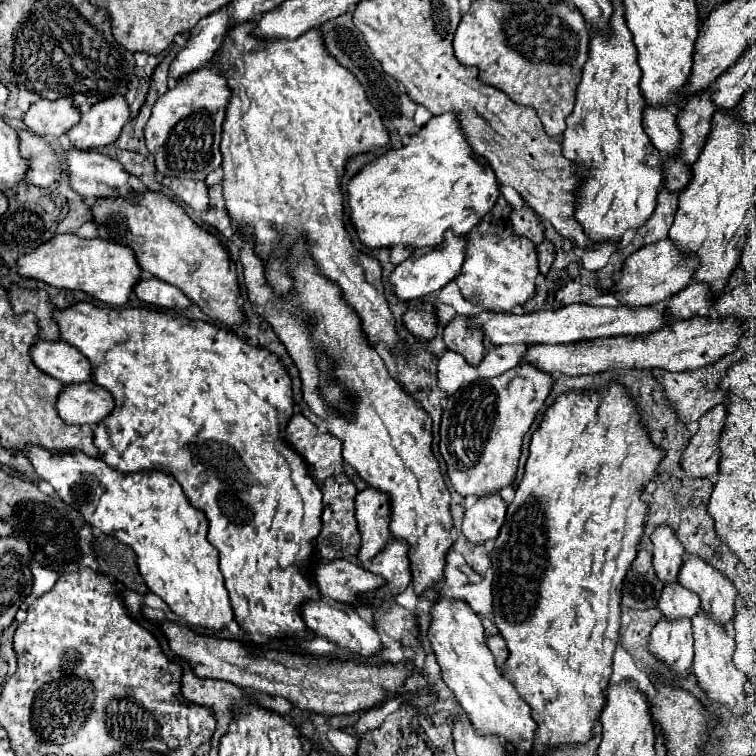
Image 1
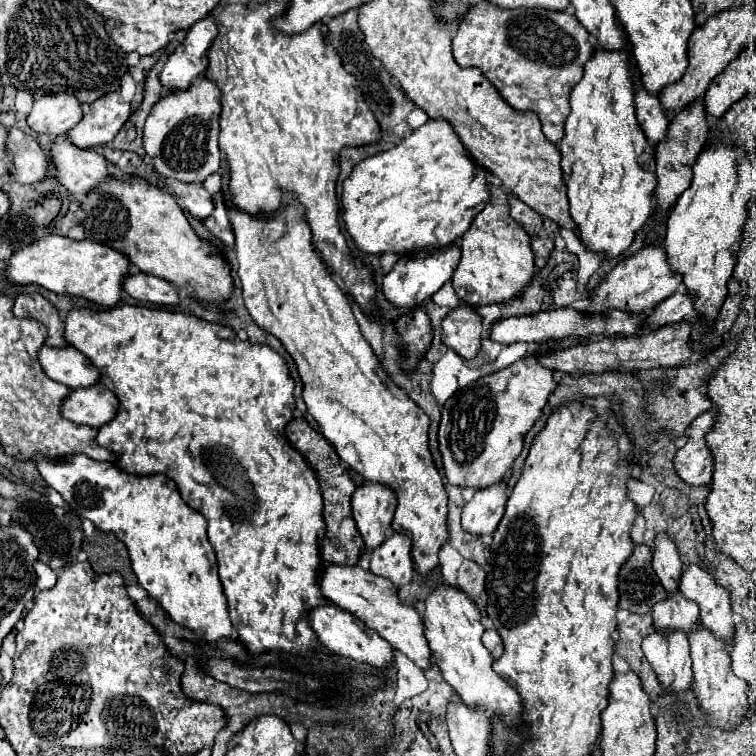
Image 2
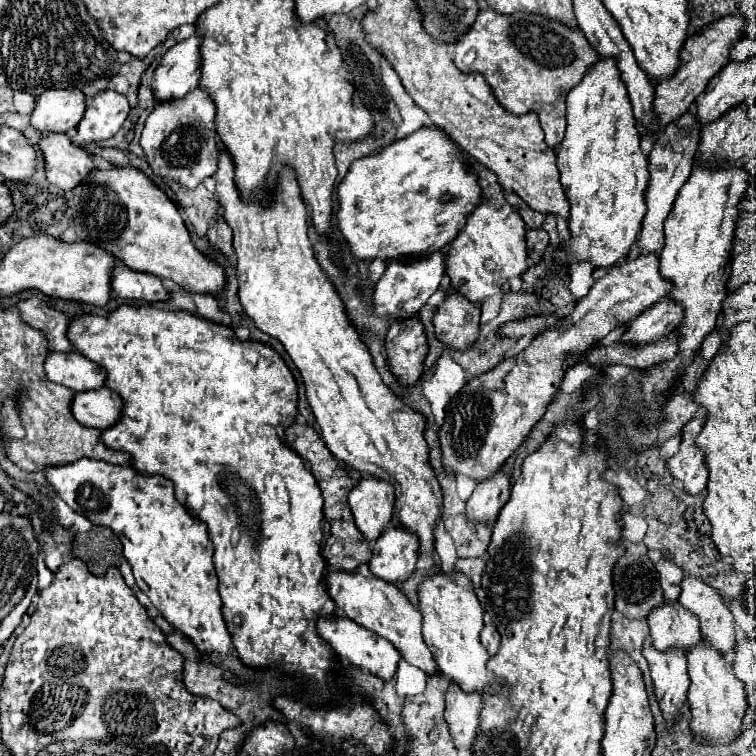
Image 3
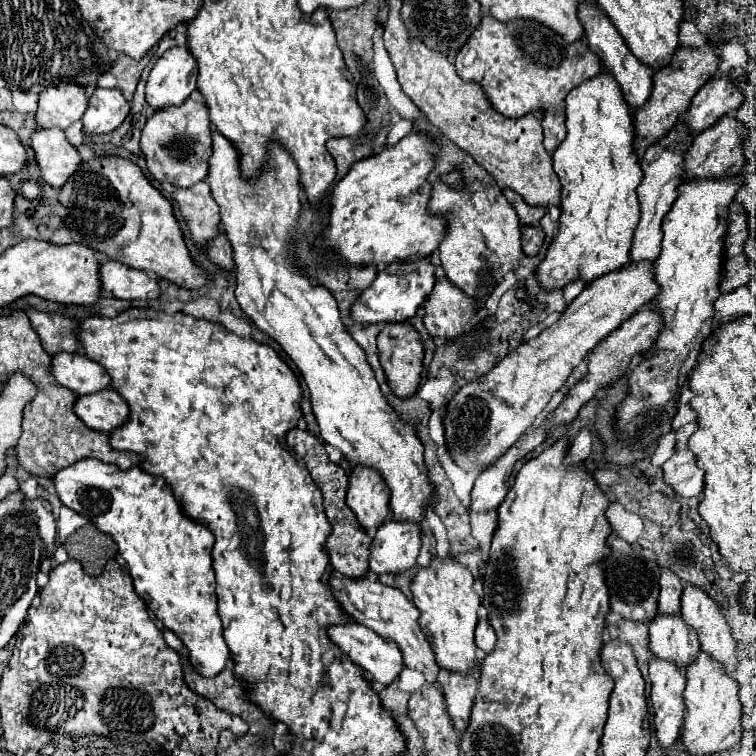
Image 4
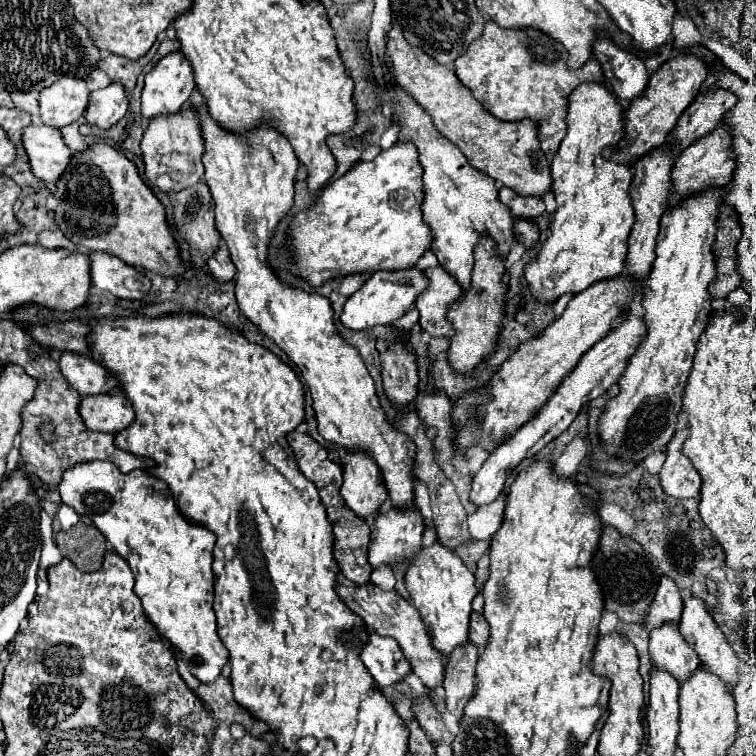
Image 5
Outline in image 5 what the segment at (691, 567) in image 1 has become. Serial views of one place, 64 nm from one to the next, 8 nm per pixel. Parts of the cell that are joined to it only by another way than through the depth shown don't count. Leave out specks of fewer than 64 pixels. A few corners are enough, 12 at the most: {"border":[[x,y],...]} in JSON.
{"border":[[684,596],[680,632],[700,664],[736,684],[740,660],[704,600]]}

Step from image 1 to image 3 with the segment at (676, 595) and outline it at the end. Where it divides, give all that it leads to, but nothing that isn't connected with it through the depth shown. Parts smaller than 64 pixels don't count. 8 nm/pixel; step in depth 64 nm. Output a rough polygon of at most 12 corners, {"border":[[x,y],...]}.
{"border":[[678,600],[648,616],[658,650],[688,650],[700,640],[698,616]]}

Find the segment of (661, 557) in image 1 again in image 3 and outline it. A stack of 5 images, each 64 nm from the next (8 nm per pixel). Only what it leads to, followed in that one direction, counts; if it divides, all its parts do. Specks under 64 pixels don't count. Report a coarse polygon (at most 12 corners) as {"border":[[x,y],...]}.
{"border":[[668,554],[654,566],[666,602],[680,596],[684,572]]}

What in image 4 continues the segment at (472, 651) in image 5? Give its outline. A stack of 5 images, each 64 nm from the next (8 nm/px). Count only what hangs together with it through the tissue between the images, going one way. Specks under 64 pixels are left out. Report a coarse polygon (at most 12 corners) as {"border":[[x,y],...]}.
{"border":[[450,674],[444,698],[454,728],[464,734],[478,682]]}

